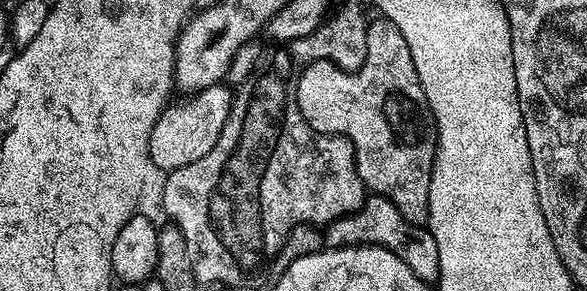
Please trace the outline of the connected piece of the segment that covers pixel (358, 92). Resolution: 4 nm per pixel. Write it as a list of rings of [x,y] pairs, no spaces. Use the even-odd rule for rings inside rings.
[[[384,18],[376,19],[368,21],[367,58],[360,70],[347,72],[341,65],[334,64],[331,60],[316,60],[314,64],[305,65],[304,68],[300,69],[299,75],[295,80],[297,105],[305,121],[313,127],[313,131],[324,132],[326,136],[344,136],[346,140],[352,142],[355,162],[357,163],[357,173],[370,193],[386,196],[397,207],[399,214],[403,214],[403,218],[407,218],[407,222],[424,225],[429,219],[429,187],[431,186],[431,170],[435,162],[435,154],[437,153],[437,123],[433,117],[431,106],[423,94],[423,86],[419,82],[419,74],[415,70],[415,62],[411,62],[411,50],[407,50],[407,42],[403,38],[403,34],[399,34],[399,26],[395,26],[395,22]]]

